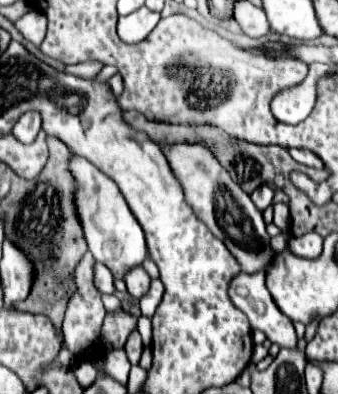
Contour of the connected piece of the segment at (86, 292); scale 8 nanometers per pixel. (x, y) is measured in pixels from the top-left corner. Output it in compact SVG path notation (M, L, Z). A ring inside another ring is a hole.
M87 252L75 270L77 294L69 300L69 308L63 320L65 347L77 354L95 342L101 334L101 324L105 318L105 308L101 302L101 292L93 282L95 260Z

